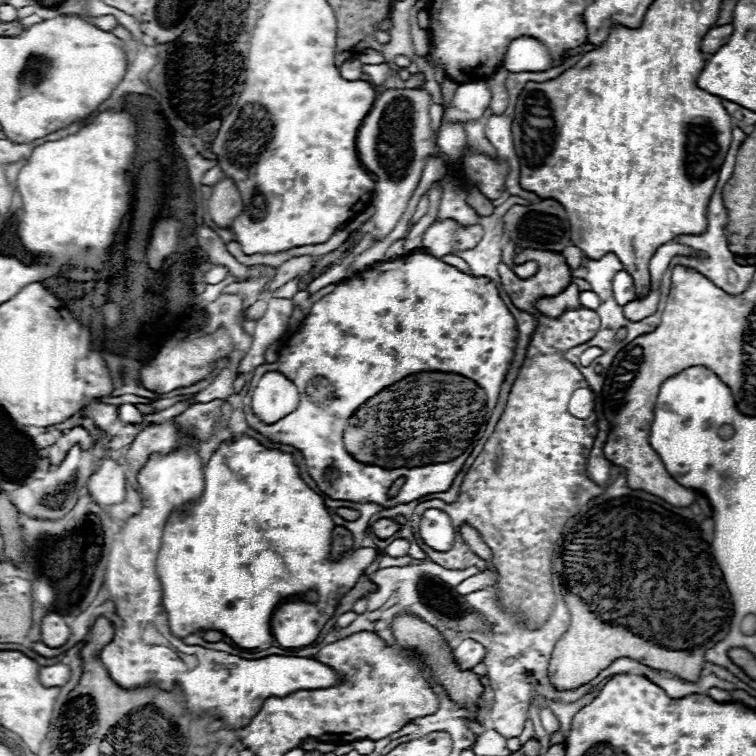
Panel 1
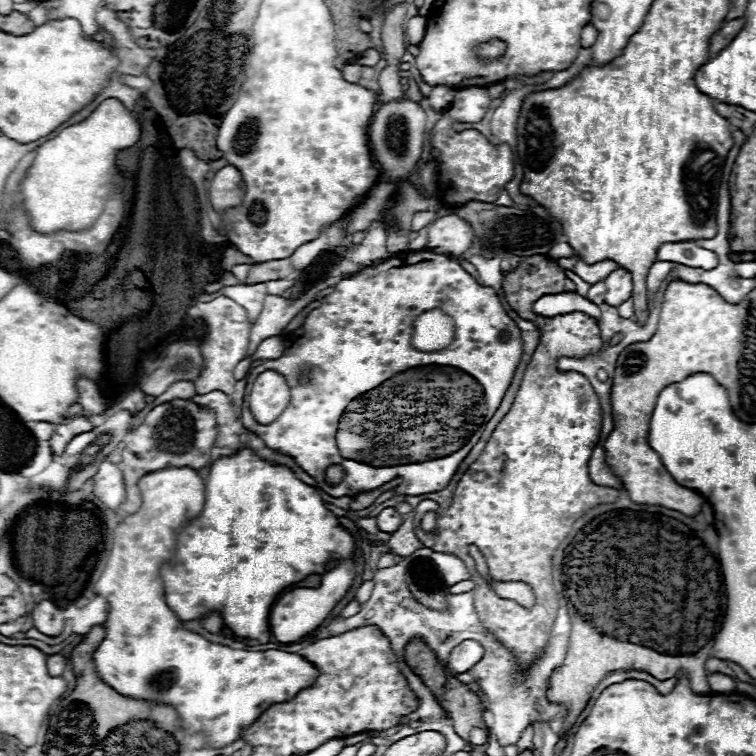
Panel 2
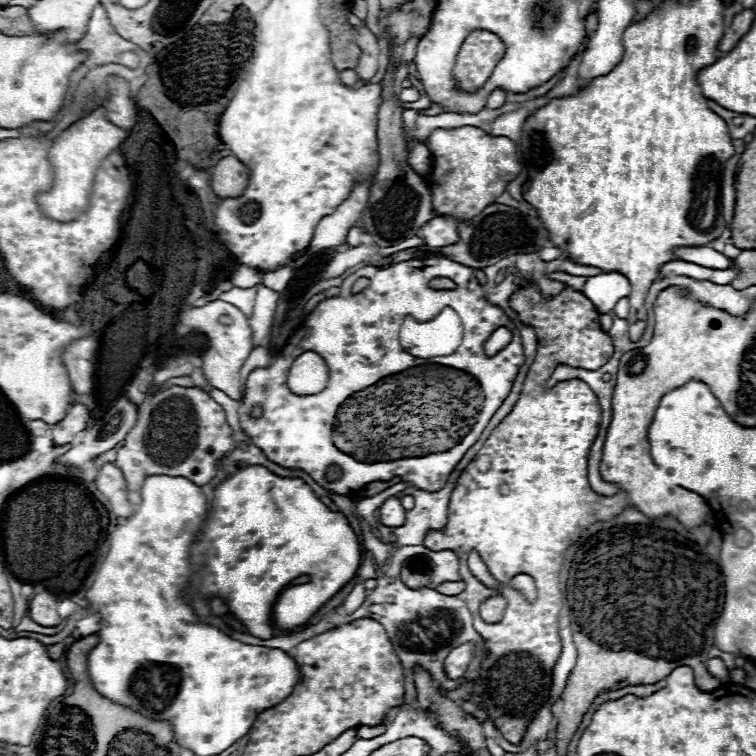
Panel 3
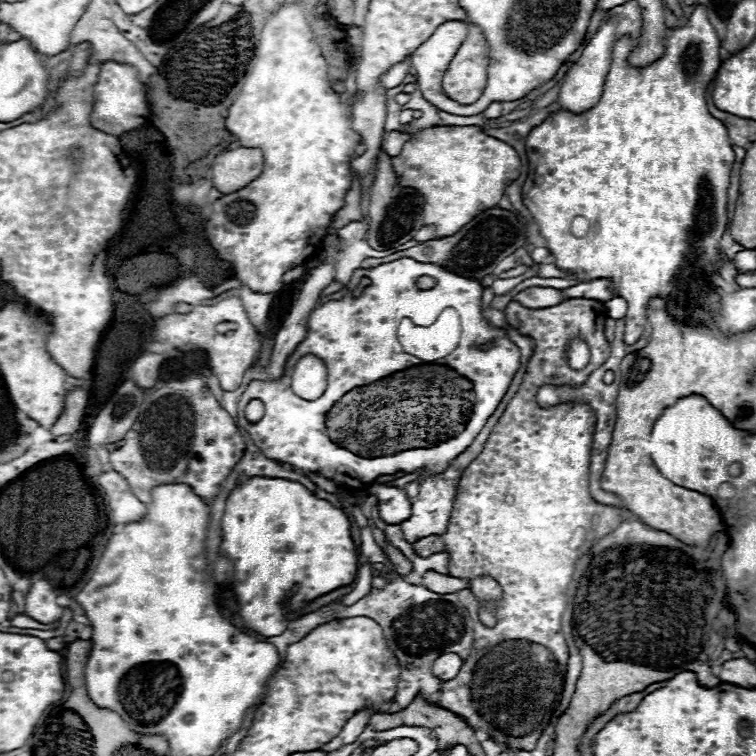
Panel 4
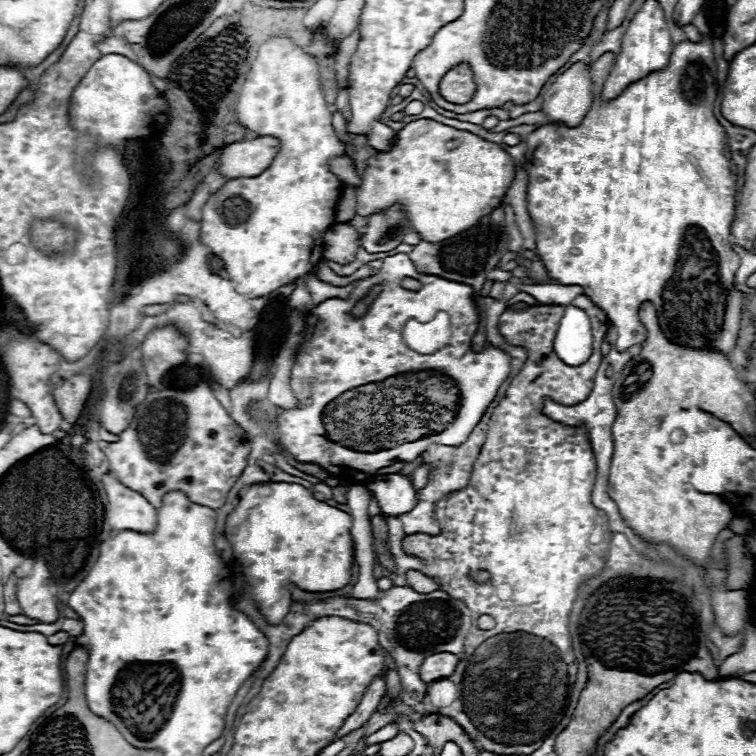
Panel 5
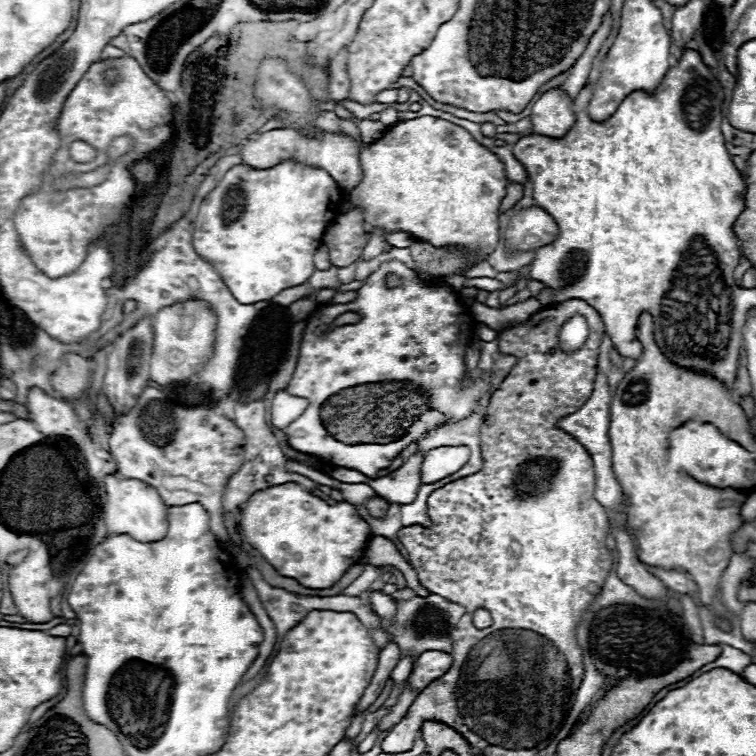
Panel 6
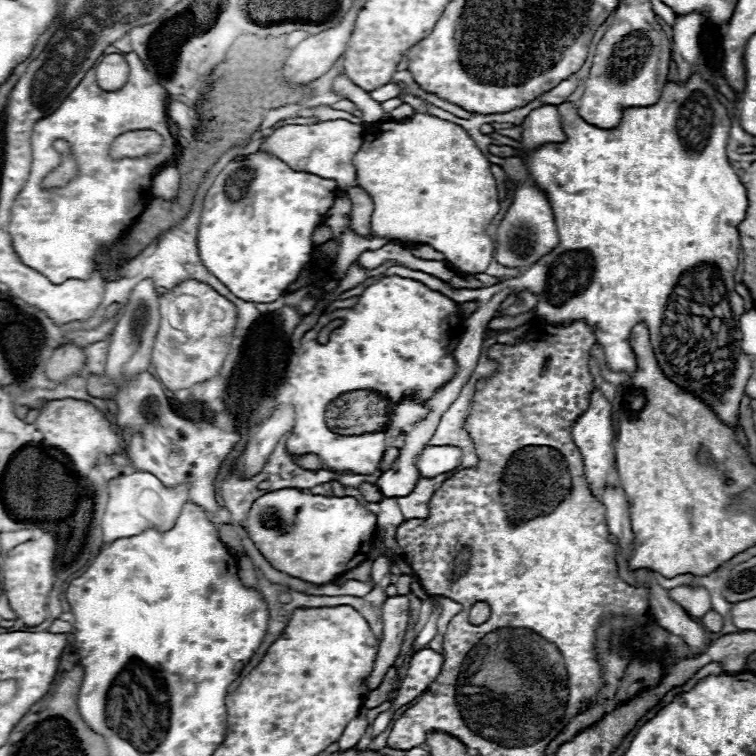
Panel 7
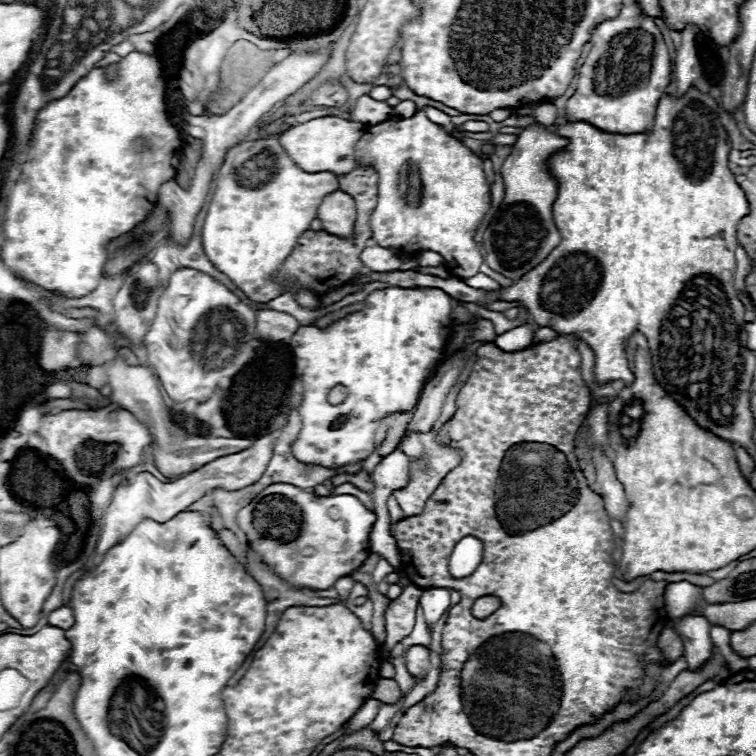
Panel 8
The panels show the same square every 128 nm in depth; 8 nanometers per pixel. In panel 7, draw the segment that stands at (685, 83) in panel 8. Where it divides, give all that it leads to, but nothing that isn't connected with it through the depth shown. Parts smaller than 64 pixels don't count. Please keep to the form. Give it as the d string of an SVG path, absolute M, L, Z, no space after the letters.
M692 12L692 14L684 14L684 16L676 18L672 58L678 64L678 72L680 72L678 82L686 82L696 68L698 54L700 54L700 50L698 50L700 28L702 28L700 12Z

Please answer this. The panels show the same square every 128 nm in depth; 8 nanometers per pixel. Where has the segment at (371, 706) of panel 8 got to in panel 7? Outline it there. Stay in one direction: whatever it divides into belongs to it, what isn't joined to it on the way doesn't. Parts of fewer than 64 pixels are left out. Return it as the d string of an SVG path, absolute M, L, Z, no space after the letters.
M366 714L356 716L356 718L346 726L344 734L342 734L342 736L340 736L340 740L338 740L340 750L348 750L348 748L356 746L356 744L358 744L358 740L362 738L362 734L368 730L368 726L370 726L370 724L368 724Z

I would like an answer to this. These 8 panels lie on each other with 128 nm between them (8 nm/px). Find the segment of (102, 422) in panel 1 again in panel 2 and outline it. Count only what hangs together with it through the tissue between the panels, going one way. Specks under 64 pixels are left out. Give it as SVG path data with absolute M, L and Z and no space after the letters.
M80 376L76 382L78 382L78 392L80 392L78 402L82 404L82 408L88 414L104 414L108 410L108 406L104 404L104 398L98 390L98 384L90 378L84 378L84 376Z

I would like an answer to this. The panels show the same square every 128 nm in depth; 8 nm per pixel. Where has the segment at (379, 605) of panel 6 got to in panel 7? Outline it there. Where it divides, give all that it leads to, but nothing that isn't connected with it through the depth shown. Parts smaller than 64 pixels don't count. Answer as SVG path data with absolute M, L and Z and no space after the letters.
M404 594L404 596L386 598L386 602L382 606L382 620L384 620L384 634L380 640L374 670L368 678L370 690L380 686L386 670L394 664L394 660L400 652L400 644L402 644L402 638L404 638L408 622L410 622L410 600L408 600L408 596Z

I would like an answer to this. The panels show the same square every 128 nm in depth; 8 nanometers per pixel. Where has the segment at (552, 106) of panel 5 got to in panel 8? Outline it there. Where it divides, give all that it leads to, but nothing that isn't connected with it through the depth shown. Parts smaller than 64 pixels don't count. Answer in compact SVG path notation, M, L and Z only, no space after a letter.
M536 122L518 136L512 154L502 164L502 178L506 186L504 200L492 224L482 236L484 260L498 274L514 282L538 266L554 246L560 242L560 232L552 220L552 204L556 198L556 180L548 170L548 158L566 146L566 138L548 132Z

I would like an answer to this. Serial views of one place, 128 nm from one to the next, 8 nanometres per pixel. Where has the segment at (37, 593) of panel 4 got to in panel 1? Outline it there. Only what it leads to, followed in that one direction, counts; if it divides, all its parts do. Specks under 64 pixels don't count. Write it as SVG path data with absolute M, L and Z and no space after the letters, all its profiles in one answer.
M56 612L44 614L40 630L42 630L42 642L52 646L52 648L62 646L68 640L68 636L70 636L70 628L64 622L64 616L60 616Z

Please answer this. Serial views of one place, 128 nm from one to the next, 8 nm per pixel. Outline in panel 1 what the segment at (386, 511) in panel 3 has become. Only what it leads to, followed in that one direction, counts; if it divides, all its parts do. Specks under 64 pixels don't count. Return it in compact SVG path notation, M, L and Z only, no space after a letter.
M380 518L374 522L372 530L378 538L390 538L394 532L400 530L400 524L396 524L392 518Z

